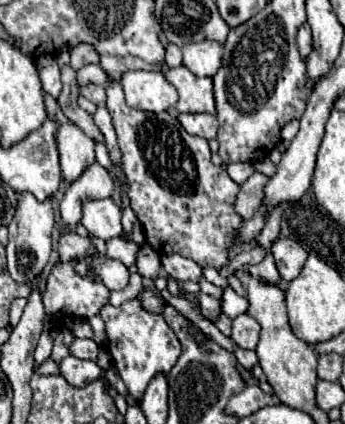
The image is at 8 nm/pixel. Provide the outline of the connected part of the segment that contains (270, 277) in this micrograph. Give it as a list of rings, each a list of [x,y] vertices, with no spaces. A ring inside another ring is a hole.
[[[268,254],[258,266],[254,266],[252,272],[254,272],[256,276],[264,278],[264,280],[270,282],[270,284],[278,284],[278,282],[280,282],[280,274],[278,274],[278,270],[276,270],[276,264],[274,264],[272,254]]]

